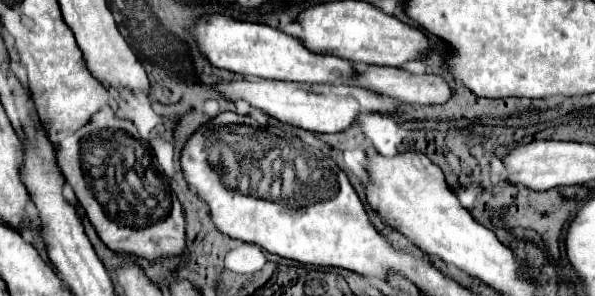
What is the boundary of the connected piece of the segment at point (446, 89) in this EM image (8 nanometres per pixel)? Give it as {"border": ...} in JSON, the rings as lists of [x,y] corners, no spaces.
{"border":[[[369,65],[355,83],[409,105],[443,105],[453,97],[453,89],[443,77],[417,75],[397,67]]]}

